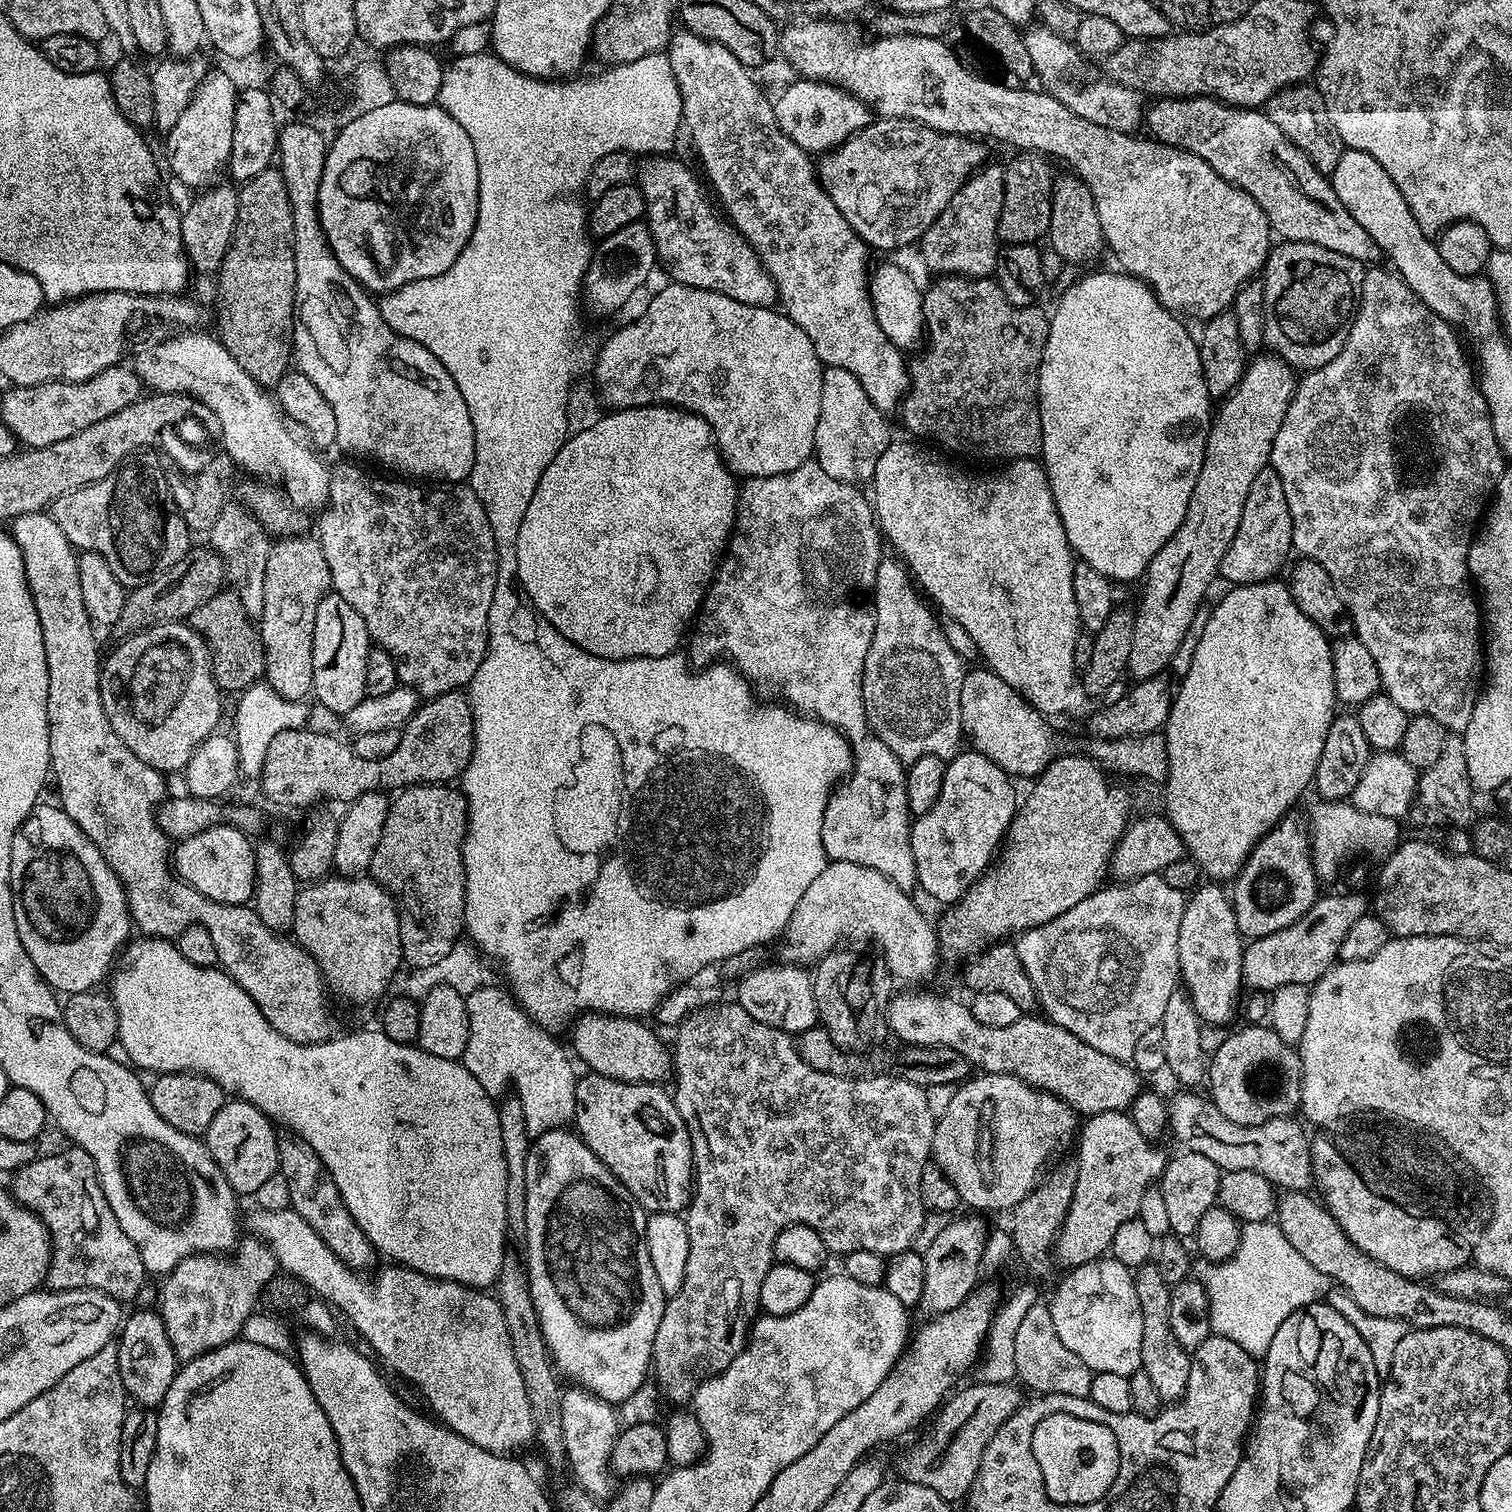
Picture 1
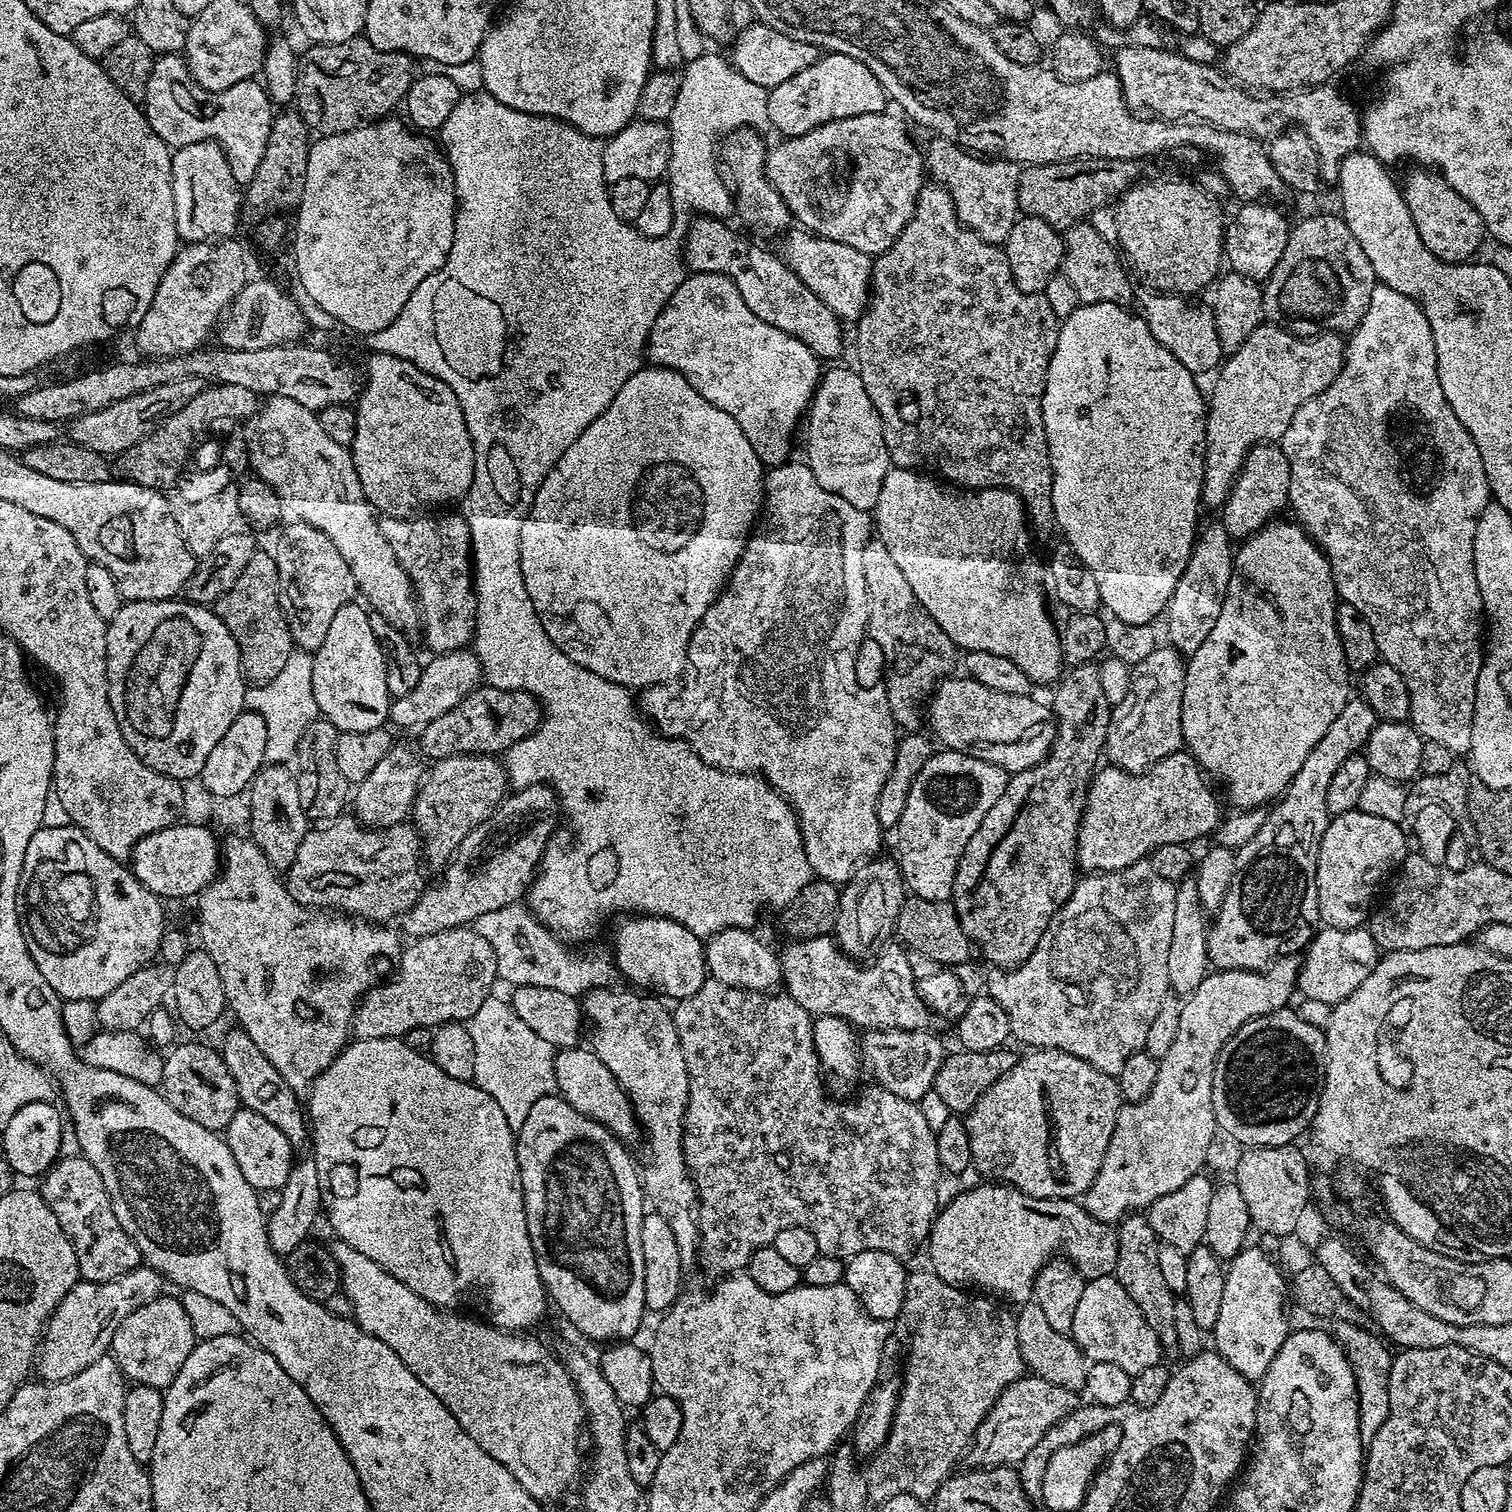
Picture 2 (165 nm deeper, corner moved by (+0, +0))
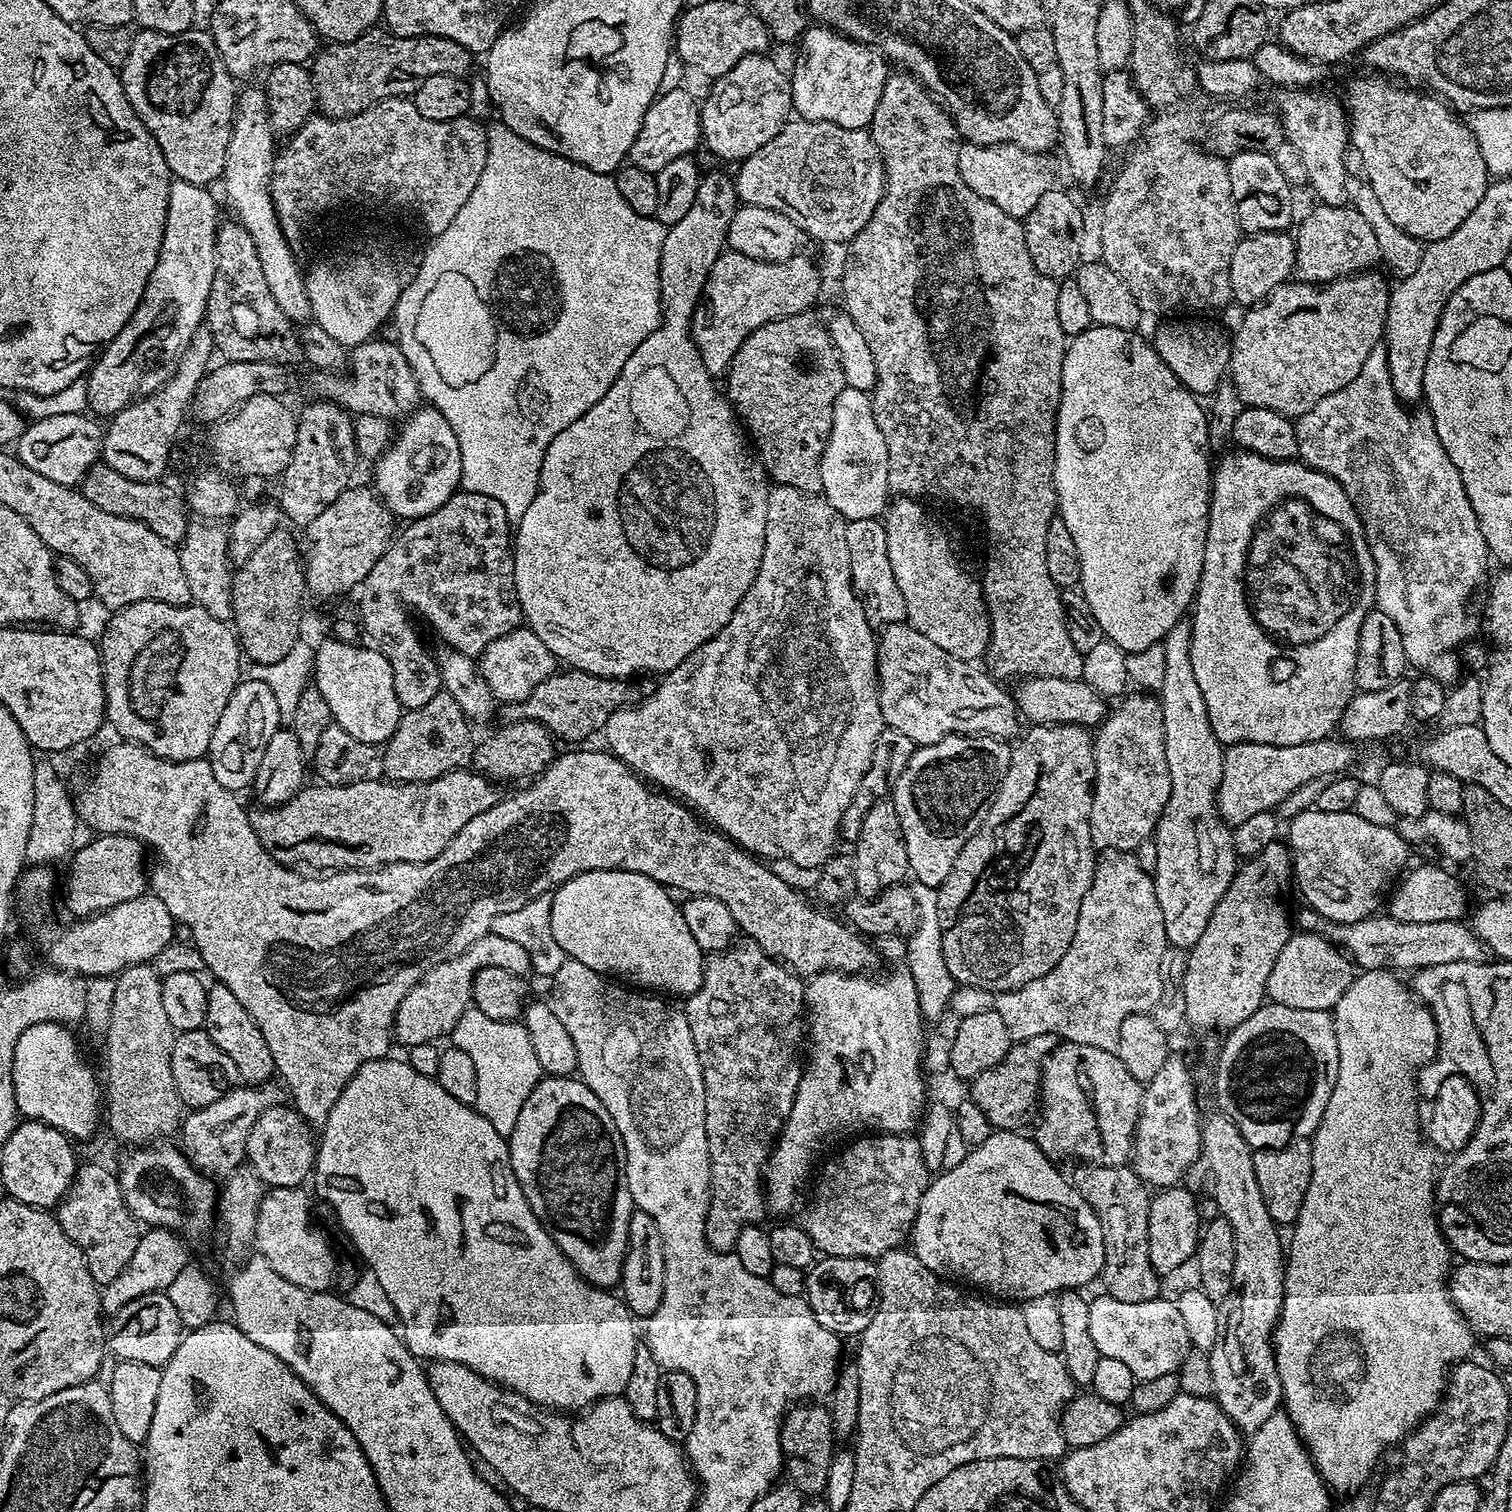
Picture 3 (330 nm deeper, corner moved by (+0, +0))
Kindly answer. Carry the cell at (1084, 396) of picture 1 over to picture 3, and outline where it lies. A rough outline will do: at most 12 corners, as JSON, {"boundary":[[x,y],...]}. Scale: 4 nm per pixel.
{"boundary":[[1135,331],[1062,362],[1058,516],[1104,639],[1193,607],[1213,461]]}

